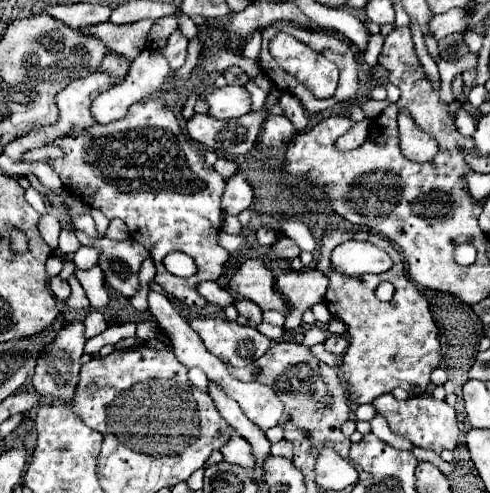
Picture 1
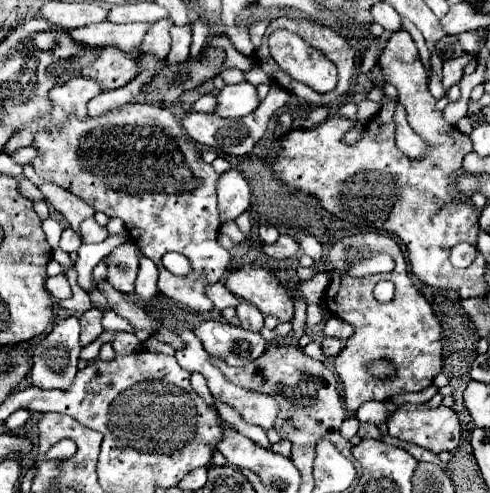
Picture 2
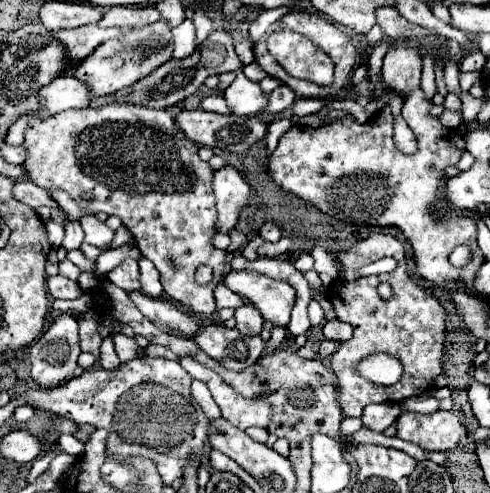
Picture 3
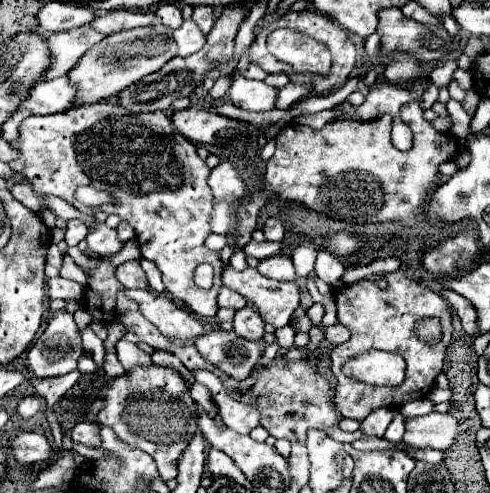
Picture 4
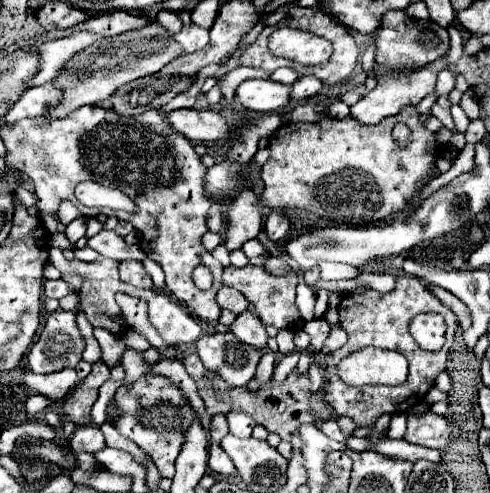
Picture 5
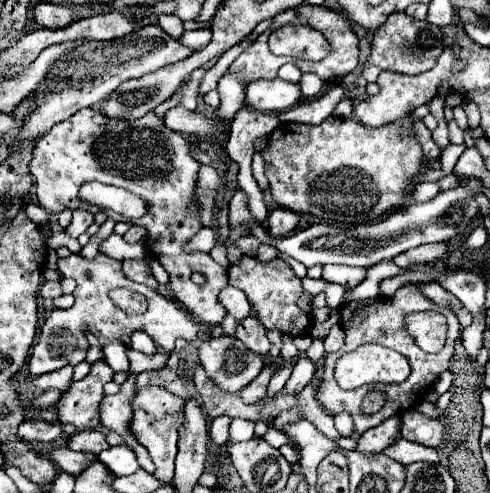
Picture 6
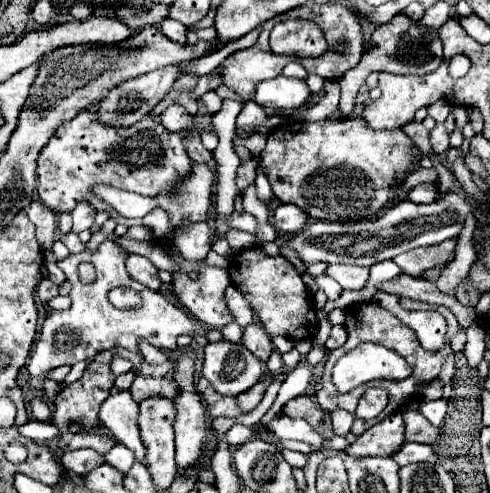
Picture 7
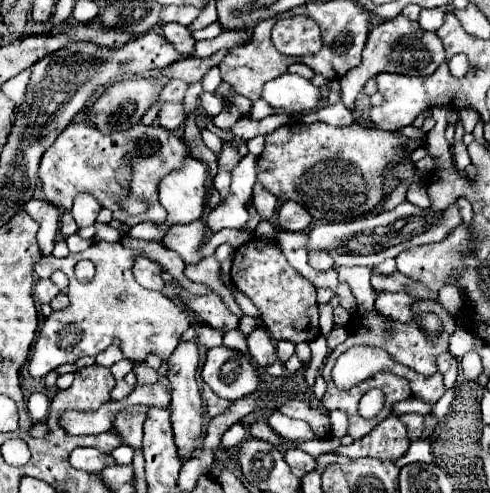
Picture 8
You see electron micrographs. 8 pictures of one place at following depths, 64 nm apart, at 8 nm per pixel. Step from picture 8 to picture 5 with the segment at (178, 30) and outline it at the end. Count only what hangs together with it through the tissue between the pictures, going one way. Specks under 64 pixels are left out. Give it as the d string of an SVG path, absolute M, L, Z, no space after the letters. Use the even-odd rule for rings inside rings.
M160 10L158 16L156 16L156 20L158 20L164 28L168 28L170 32L178 32L178 30L182 28L180 16L178 16L176 12L170 12L170 10Z

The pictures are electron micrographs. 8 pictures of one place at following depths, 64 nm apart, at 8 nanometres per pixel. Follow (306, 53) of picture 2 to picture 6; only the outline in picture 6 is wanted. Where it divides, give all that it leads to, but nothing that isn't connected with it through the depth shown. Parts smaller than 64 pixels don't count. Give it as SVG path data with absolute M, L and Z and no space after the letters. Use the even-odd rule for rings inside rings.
M282 26L270 34L270 52L276 56L292 56L298 60L318 62L330 54L330 42L308 26Z

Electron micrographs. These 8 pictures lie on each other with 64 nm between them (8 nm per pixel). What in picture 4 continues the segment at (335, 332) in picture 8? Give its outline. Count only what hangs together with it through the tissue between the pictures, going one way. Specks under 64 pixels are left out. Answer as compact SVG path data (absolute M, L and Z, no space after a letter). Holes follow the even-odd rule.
M334 324L334 326L328 326L324 330L324 338L326 338L328 344L338 346L338 344L342 344L342 342L346 342L350 338L350 330L344 324Z

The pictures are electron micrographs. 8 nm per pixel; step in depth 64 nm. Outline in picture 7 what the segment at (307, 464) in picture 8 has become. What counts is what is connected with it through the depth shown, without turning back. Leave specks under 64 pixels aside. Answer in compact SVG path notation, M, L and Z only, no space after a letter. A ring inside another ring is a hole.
M282 450L282 456L284 460L290 464L290 466L298 466L302 468L306 464L306 456L302 452L294 452L294 450Z

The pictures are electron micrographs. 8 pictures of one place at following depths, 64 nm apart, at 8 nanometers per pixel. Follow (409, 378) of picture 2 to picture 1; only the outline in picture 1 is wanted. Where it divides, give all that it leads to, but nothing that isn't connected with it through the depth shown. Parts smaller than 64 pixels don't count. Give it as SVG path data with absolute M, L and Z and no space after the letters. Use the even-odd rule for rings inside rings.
M328 226L320 246L320 258L316 262L316 270L320 270L328 280L326 292L326 306L330 314L338 320L344 320L348 328L350 346L342 358L342 372L350 384L350 400L356 404L368 404L376 396L384 392L392 392L394 388L406 390L410 396L420 396L426 392L430 384L430 372L440 366L440 342L438 342L438 328L432 320L430 308L422 292L408 280L402 264L402 256L390 242L382 242L378 236L372 244L382 248L394 262L388 272L382 274L363 275L361 278L338 276L342 286L334 286L334 274L330 266L330 252L334 246L352 240L354 234ZM380 240L380 242L378 242ZM380 282L394 284L396 292L390 302L380 302L376 298L376 288Z

